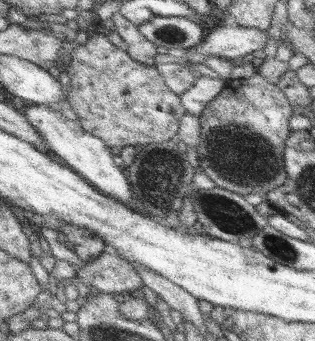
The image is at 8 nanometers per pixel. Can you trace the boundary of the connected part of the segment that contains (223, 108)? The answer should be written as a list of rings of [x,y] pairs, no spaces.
[[[255,73],[248,79],[232,79],[226,89],[208,105],[202,115],[203,135],[198,147],[202,170],[220,188],[246,196],[249,194],[269,194],[283,187],[288,173],[285,171],[284,153],[286,143],[292,134],[289,120],[293,115],[293,105],[278,84],[270,83],[262,74]]]

